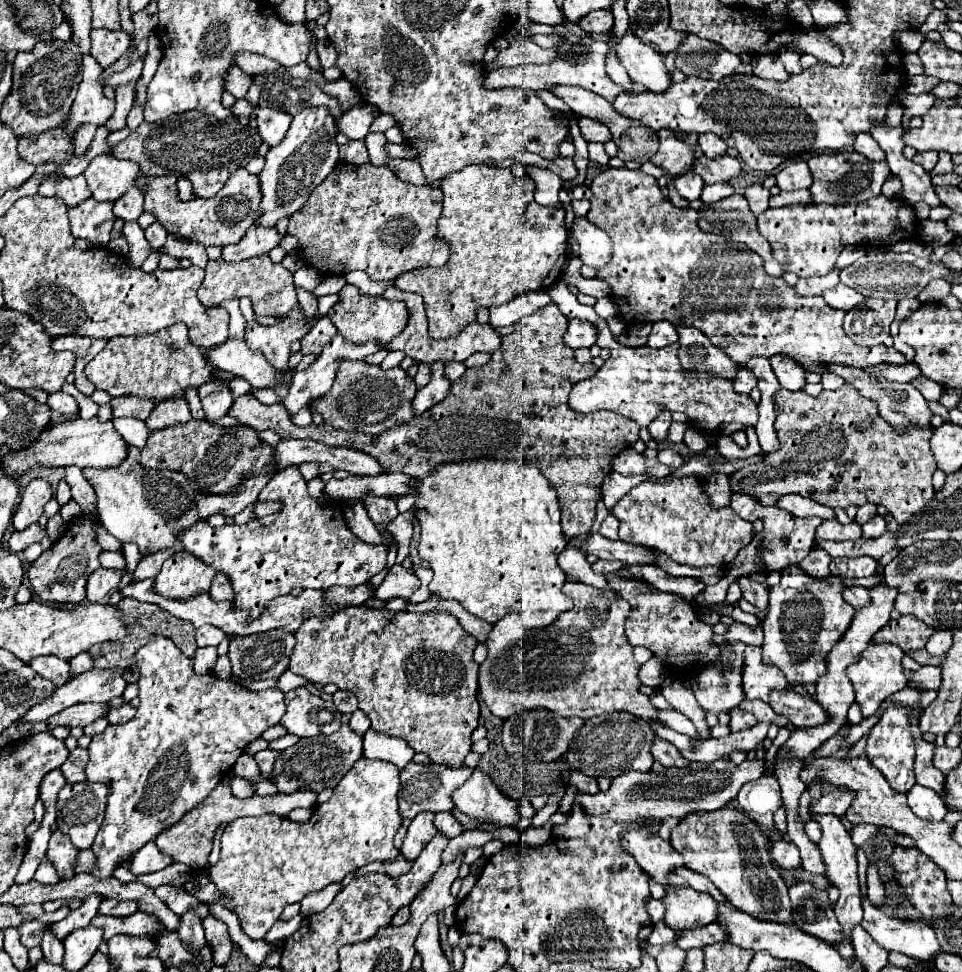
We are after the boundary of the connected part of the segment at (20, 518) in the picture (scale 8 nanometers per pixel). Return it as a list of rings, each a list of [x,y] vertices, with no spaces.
[[[41,478],[31,480],[23,488],[23,492],[19,496],[19,504],[13,514],[15,530],[25,530],[33,522],[37,522],[43,516],[43,508],[51,500],[51,496],[53,496],[53,488],[47,480],[41,480]]]

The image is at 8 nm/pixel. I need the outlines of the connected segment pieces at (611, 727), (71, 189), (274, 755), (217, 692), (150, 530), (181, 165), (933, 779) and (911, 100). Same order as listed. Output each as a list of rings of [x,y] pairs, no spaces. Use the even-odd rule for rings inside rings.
[[[613,712],[613,714],[601,714],[585,720],[583,728],[579,728],[567,748],[565,762],[571,770],[579,770],[587,776],[599,778],[617,778],[625,772],[637,770],[637,772],[649,772],[653,764],[653,756],[649,752],[653,744],[653,730],[645,720],[637,720],[637,716],[631,716],[627,712]]]
[[[77,176],[77,178],[47,178],[41,184],[39,194],[57,196],[71,208],[71,206],[87,200],[91,196],[91,190],[87,188],[83,176]]]
[[[269,748],[255,754],[255,762],[259,764],[261,774],[263,774],[267,780],[271,780],[271,768],[273,768],[273,764],[275,764],[275,760],[277,760],[279,756],[281,756],[279,750],[269,750]]]
[[[155,636],[139,648],[137,664],[141,670],[137,682],[141,698],[137,716],[127,724],[107,726],[103,734],[93,736],[89,746],[89,762],[85,768],[87,782],[103,782],[109,788],[105,818],[91,846],[97,856],[97,870],[93,876],[111,876],[119,860],[131,858],[143,844],[155,840],[167,824],[175,824],[175,820],[181,820],[195,804],[201,804],[229,774],[235,760],[243,754],[243,748],[261,738],[267,728],[279,724],[285,714],[285,694],[281,690],[249,692],[233,678],[219,680],[215,674],[197,676],[191,660],[163,636]]]
[[[129,446],[127,458],[117,468],[83,468],[83,476],[97,494],[97,512],[101,524],[123,544],[135,542],[143,556],[175,548],[183,552],[175,532],[195,524],[195,492],[181,472],[139,468],[139,448]]]
[[[183,112],[169,116],[167,120],[143,122],[137,130],[129,134],[127,140],[113,144],[109,152],[115,158],[133,160],[135,164],[139,164],[139,174],[143,178],[185,176],[193,184],[193,194],[207,200],[225,186],[235,170],[249,164],[261,144],[263,140],[259,132],[249,124],[239,124],[235,116],[229,116],[227,120],[217,120],[201,112]]]
[[[919,706],[911,708],[911,712],[909,712],[909,718],[911,718],[911,736],[913,736],[916,746],[914,761],[916,783],[935,790],[937,794],[943,794],[945,776],[933,766],[931,756],[934,756],[934,744],[923,740],[923,734],[919,730],[919,718],[921,718],[921,714],[923,714],[923,708],[919,708]]]
[[[905,91],[899,92],[898,98],[905,107],[902,119],[902,126],[904,130],[910,129],[909,121],[914,117],[922,117],[936,102],[936,98],[929,93],[920,95],[911,95]]]

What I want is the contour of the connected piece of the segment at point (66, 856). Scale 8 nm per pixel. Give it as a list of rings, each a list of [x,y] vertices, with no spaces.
[[[55,830],[51,834],[49,840],[49,850],[47,850],[47,860],[57,868],[57,874],[65,880],[65,878],[73,878],[73,862],[77,858],[77,848],[73,846],[73,842],[69,840],[67,834],[63,834],[61,830]]]

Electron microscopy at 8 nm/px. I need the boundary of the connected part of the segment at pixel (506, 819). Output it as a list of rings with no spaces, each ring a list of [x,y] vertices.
[[[479,768],[473,770],[469,780],[463,786],[459,786],[451,794],[451,798],[455,808],[483,822],[511,826],[511,816],[519,816],[517,802],[503,796],[499,788],[491,784],[491,778]]]

